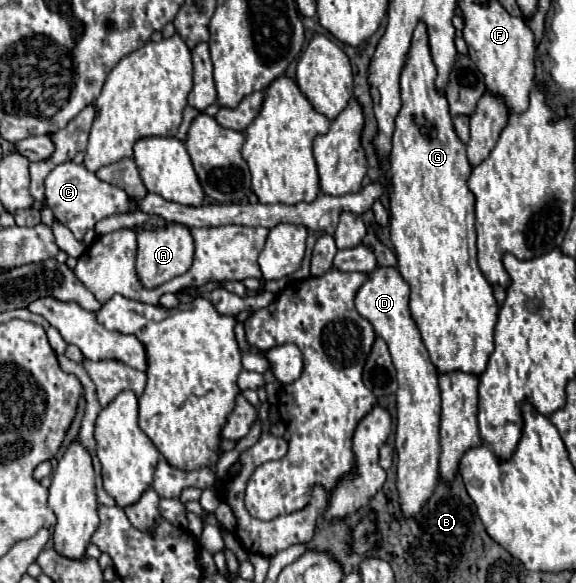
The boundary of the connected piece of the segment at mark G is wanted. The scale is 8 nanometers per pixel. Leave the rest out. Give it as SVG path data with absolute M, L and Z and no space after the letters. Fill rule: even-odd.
M419 23L413 31L411 49L401 73L401 111L395 119L395 131L391 139L391 153L387 161L389 175L389 227L391 243L397 255L397 269L411 287L409 307L411 315L421 331L429 357L439 373L465 371L483 373L487 359L493 351L493 327L497 323L499 305L493 297L491 283L483 277L477 265L475 249L475 195L465 185L471 165L467 161L467 145L453 129L453 117L449 103L435 87L437 69L429 51L427 25ZM433 127L435 137L427 137L421 129Z

